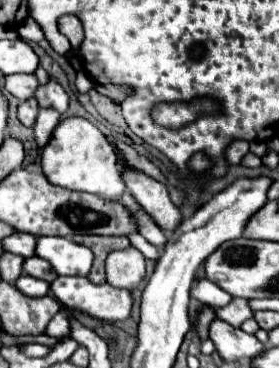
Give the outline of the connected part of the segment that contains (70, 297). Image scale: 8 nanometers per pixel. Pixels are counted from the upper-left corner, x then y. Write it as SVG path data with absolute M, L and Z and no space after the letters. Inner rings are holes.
M58 277L52 281L50 285L54 297L62 303L62 309L48 325L46 329L46 335L52 335L52 337L68 337L70 335L70 317L74 311L78 313L84 313L88 317L94 317L98 321L104 321L104 323L116 323L116 321L124 321L130 317L132 313L132 293L128 289L118 289L118 287L110 287L108 283L102 283L102 285L96 285L92 283L88 277Z

